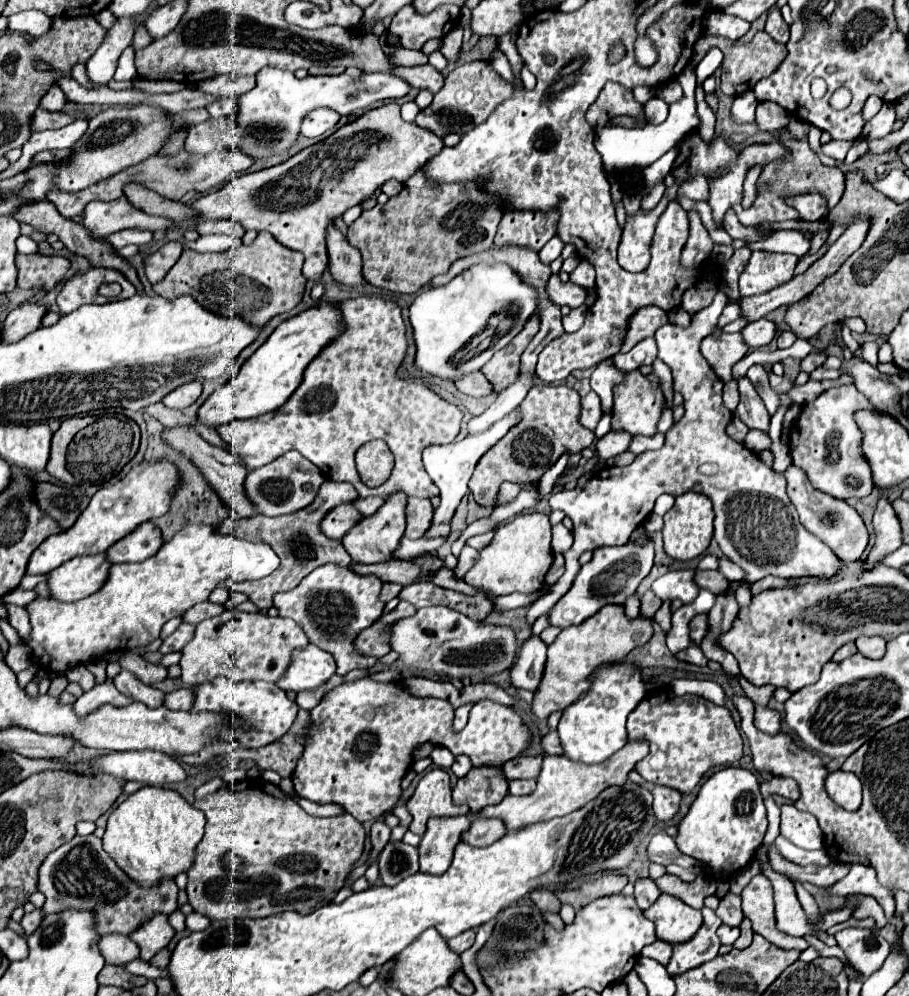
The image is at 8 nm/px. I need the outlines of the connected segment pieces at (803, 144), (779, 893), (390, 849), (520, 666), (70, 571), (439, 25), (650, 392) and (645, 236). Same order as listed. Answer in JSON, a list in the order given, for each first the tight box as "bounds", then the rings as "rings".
[{"bounds":[732,118,845,226],"rings":[[[792,118],[786,128],[790,130],[790,134],[794,138],[798,138],[798,142],[790,142],[788,138],[780,138],[792,150],[792,158],[790,160],[786,160],[786,158],[776,160],[762,170],[762,174],[758,178],[758,196],[750,208],[742,208],[740,204],[732,207],[740,223],[744,226],[756,226],[763,222],[798,220],[798,210],[790,208],[786,204],[786,196],[796,196],[798,192],[822,192],[822,196],[826,196],[826,204],[830,204],[830,208],[834,208],[842,198],[842,192],[845,188],[844,172],[840,168],[830,168],[830,166],[824,166],[820,162],[820,158],[808,146],[808,140],[806,140],[808,124],[804,120]]]},{"bounds":[758,856,812,936],"rings":[[[758,856],[764,866],[762,874],[772,882],[774,886],[774,902],[776,902],[776,928],[790,936],[804,936],[812,934],[808,918],[796,898],[796,890],[792,888],[792,880],[780,872],[774,872],[766,864],[766,856]]]},{"bounds":[378,842,418,886],"rings":[[[388,842],[378,856],[382,884],[394,886],[418,872],[418,850],[404,842]]]},{"bounds":[510,636,548,692],"rings":[[[530,636],[516,660],[516,664],[510,670],[510,682],[516,688],[526,688],[534,692],[540,684],[544,662],[546,662],[546,650],[548,646],[542,642],[540,636]]]},{"bounds":[48,554,110,602],"rings":[[[106,554],[76,556],[48,574],[50,598],[60,602],[76,602],[98,592],[106,582],[110,562]]]},{"bounds":[390,4,460,50],"rings":[[[406,4],[390,24],[390,32],[400,38],[404,48],[420,50],[430,38],[444,38],[456,24],[460,8],[454,5],[436,8],[434,12],[422,16],[416,14],[412,4]]]},{"bounds":[612,370,662,436],"rings":[[[638,370],[630,372],[626,380],[614,390],[612,430],[626,430],[632,436],[654,436],[662,412],[662,390],[656,380],[642,376]]]},{"bounds":[618,198,668,272],"rings":[[[662,198],[660,204],[650,212],[638,212],[632,220],[626,222],[622,242],[618,248],[618,262],[624,270],[640,272],[650,262],[650,240],[654,236],[656,222],[664,212],[668,200]]]}]

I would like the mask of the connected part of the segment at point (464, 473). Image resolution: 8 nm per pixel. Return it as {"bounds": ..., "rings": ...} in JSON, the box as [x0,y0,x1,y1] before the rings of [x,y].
{"bounds":[424,412,518,526],"rings":[[[510,412],[508,416],[504,416],[502,420],[498,420],[490,430],[486,432],[480,432],[480,434],[474,434],[474,436],[466,436],[464,440],[460,442],[450,442],[448,446],[446,444],[430,444],[424,448],[424,468],[428,472],[428,476],[432,478],[432,482],[440,488],[440,506],[434,510],[434,518],[432,518],[432,526],[438,526],[438,524],[450,524],[452,518],[454,518],[454,512],[462,500],[462,496],[468,492],[468,480],[472,476],[472,470],[476,466],[476,462],[480,460],[480,456],[490,448],[494,446],[516,422],[518,422],[518,412]]]}

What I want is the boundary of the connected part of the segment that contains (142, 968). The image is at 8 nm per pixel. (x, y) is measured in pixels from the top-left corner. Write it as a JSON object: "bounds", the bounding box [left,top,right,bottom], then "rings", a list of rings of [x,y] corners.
{"bounds":[126,958,168,980],"rings":[[[138,958],[138,960],[130,960],[130,964],[126,964],[126,970],[128,970],[128,972],[132,972],[132,974],[146,976],[146,978],[150,978],[150,980],[160,978],[160,976],[168,976],[168,972],[166,972],[166,970],[158,970],[158,968],[154,968],[152,964],[144,962],[142,958]]]}

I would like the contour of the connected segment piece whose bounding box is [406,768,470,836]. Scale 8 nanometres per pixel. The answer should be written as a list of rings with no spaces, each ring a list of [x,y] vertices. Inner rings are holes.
[[[432,768],[424,774],[416,792],[406,802],[406,808],[414,818],[410,824],[410,832],[418,836],[426,832],[426,822],[434,816],[446,818],[446,816],[462,816],[470,812],[470,808],[466,806],[452,804],[450,776],[442,768]]]

